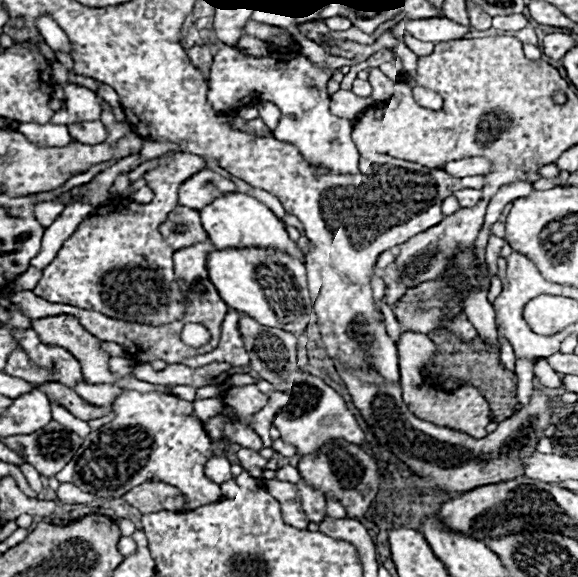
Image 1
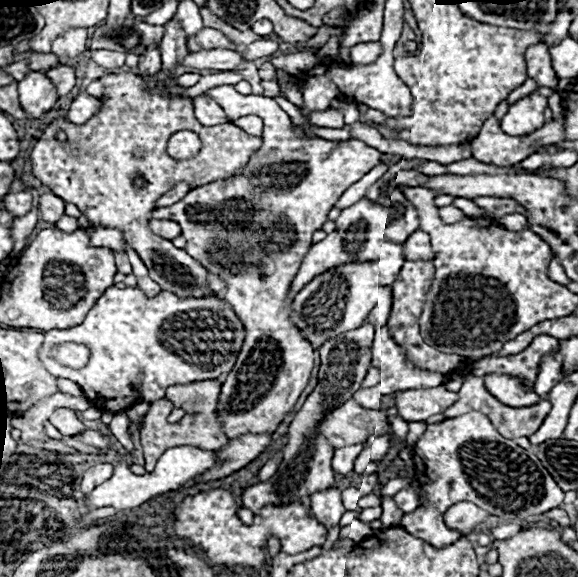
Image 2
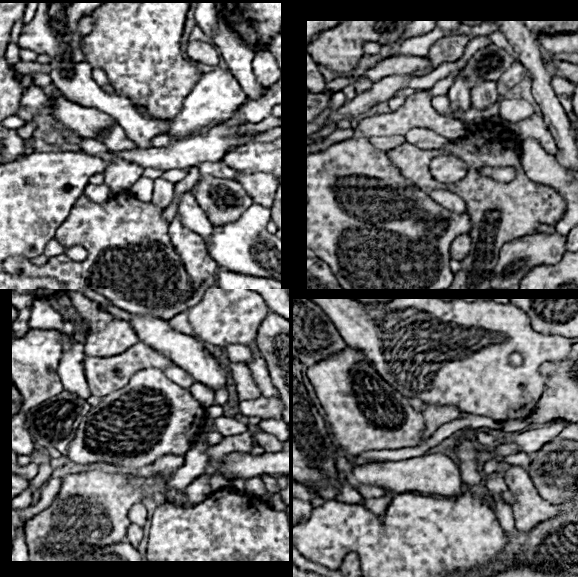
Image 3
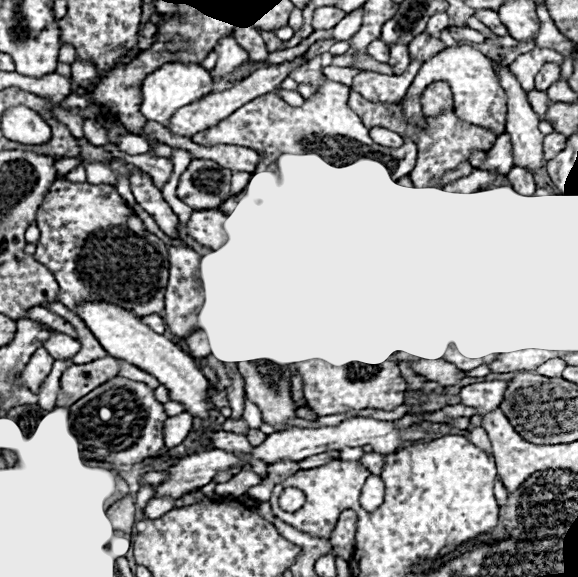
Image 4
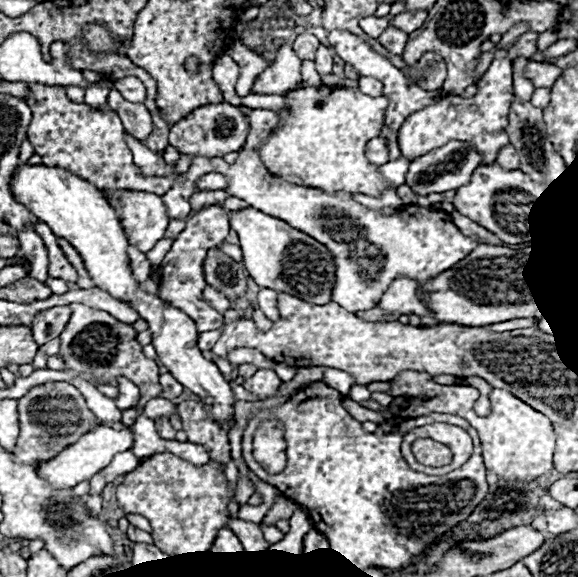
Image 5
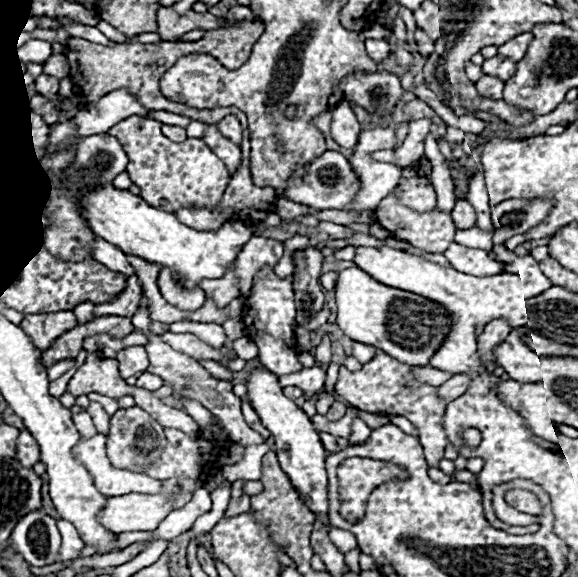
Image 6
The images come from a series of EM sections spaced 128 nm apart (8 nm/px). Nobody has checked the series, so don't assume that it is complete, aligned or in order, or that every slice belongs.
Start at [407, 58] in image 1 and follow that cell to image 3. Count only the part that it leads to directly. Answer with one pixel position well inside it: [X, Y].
[421, 137]

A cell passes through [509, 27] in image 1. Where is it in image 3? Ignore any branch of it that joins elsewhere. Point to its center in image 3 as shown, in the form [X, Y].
[516, 72]

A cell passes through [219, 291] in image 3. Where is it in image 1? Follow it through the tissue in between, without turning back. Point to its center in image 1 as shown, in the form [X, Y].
[231, 350]

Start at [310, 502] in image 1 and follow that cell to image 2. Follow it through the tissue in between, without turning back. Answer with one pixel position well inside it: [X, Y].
[325, 505]

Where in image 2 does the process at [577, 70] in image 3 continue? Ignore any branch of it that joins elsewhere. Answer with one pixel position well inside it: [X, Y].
[38, 62]

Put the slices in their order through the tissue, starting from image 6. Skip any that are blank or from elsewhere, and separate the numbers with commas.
6, 5, 4, 3, 2, 1

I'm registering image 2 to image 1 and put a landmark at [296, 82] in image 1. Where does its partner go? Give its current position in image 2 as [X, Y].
[311, 84]

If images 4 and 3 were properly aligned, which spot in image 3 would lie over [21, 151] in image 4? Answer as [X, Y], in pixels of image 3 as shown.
[49, 159]

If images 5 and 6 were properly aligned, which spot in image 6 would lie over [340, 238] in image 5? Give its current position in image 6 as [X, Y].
[432, 295]

